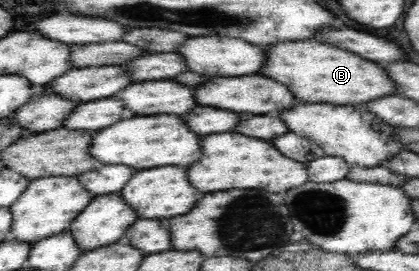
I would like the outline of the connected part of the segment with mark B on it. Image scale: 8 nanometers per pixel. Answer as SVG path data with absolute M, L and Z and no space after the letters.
M314 39L276 42L266 46L266 53L268 59L258 73L288 86L300 103L361 106L376 98L397 95L396 85L384 68L327 42Z

